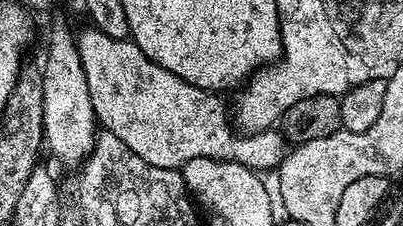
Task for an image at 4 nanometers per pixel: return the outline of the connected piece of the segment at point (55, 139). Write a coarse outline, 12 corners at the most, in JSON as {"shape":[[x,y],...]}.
{"shape":[[53,21],[41,66],[47,150],[78,165],[98,134],[67,23]]}

